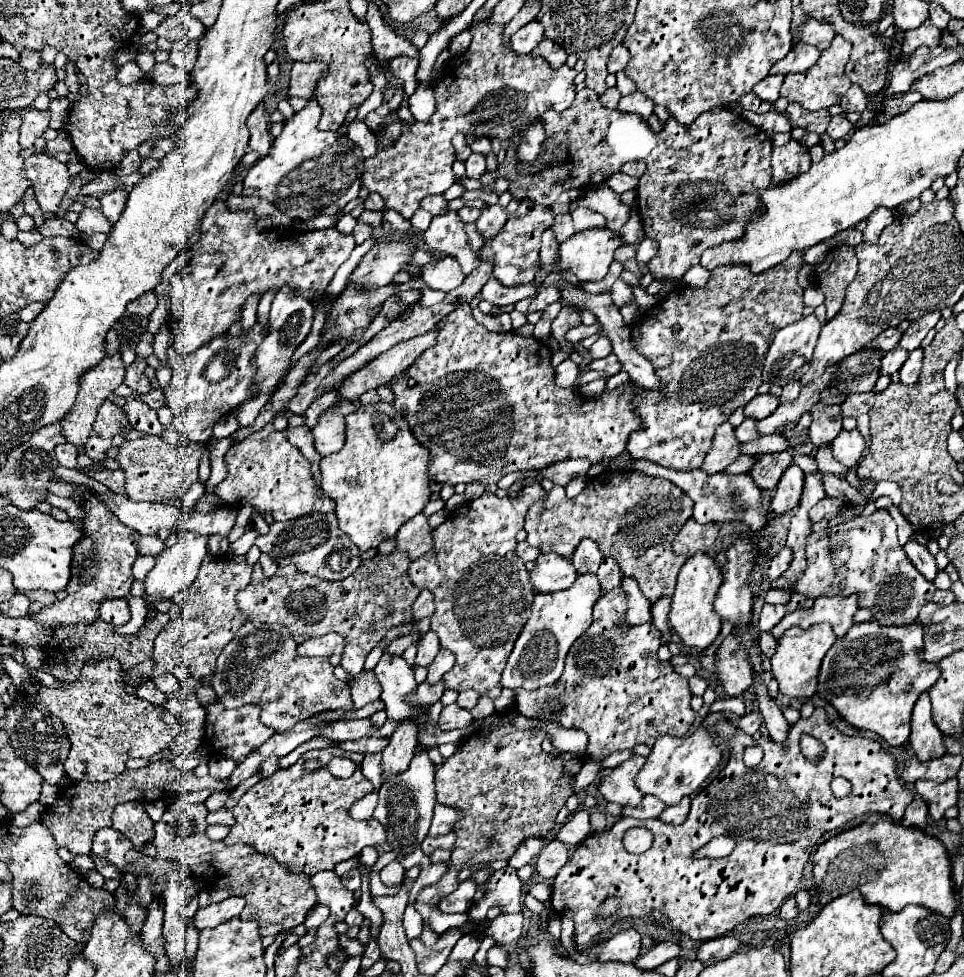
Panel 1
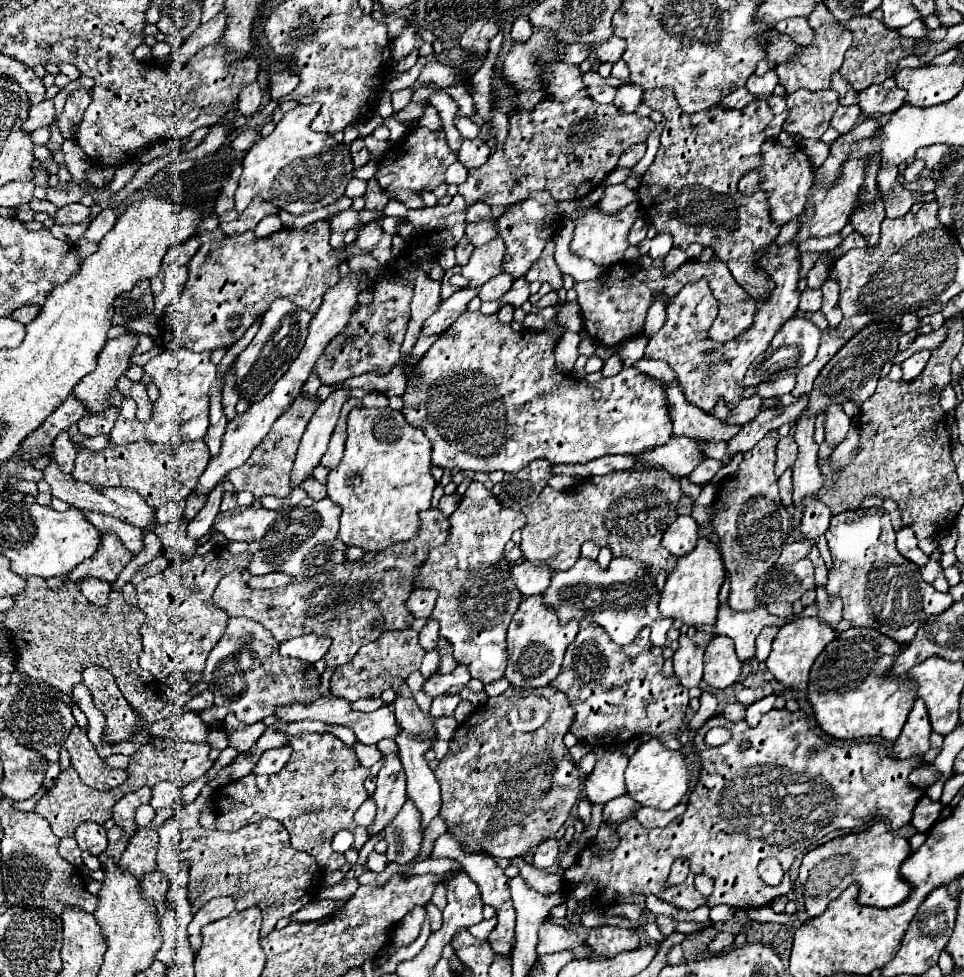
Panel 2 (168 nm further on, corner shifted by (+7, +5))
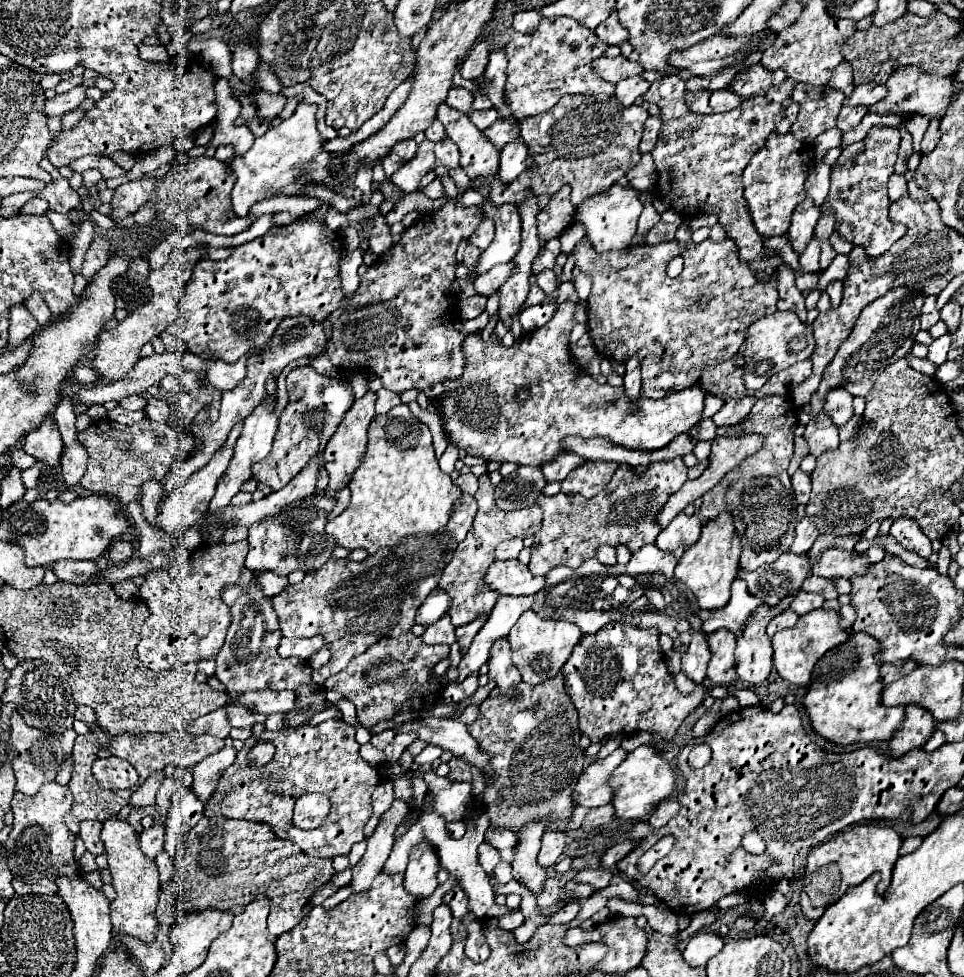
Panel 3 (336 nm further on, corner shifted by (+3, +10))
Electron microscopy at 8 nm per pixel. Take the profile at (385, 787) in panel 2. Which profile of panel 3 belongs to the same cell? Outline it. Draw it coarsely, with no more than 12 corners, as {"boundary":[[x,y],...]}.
{"boundary":[[394,800],[352,870],[352,892],[368,892],[392,852],[394,830],[410,808]]}

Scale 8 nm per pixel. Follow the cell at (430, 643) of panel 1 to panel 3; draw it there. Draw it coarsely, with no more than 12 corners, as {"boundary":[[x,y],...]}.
{"boundary":[[450,616],[428,626],[422,640],[426,644],[454,644],[456,626]]}

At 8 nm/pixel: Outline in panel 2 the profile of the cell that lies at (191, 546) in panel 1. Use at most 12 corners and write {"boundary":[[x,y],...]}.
{"boundary":[[214,487],[200,513],[188,521],[188,537],[198,541],[212,527],[222,487]]}

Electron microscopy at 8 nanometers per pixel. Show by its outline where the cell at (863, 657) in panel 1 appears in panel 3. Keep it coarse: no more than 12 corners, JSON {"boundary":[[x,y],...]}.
{"boundary":[[862,632],[818,660],[804,708],[832,744],[890,740],[880,644]]}

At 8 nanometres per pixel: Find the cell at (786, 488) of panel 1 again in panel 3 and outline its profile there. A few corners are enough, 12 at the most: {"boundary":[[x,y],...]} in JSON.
{"boundary":[[798,470],[792,486],[798,504],[808,504],[812,490],[810,474]]}

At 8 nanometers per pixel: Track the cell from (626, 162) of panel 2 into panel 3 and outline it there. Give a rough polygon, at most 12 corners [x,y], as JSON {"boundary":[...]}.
{"boundary":[[650,116],[644,124],[640,152],[652,152],[660,118]]}

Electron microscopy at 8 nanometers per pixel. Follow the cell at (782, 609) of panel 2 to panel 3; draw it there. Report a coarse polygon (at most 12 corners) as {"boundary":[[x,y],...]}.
{"boundary":[[800,592],[790,610],[808,614],[822,608],[822,594]]}

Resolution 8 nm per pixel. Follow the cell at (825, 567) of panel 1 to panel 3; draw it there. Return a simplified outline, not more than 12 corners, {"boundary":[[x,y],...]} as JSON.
{"boundary":[[786,552],[738,572],[748,592],[776,606],[810,574],[806,554]]}

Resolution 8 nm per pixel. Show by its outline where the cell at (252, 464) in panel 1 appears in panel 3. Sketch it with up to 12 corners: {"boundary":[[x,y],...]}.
{"boundary":[[312,366],[288,374],[290,402],[256,480],[284,488],[328,444],[356,400]]}

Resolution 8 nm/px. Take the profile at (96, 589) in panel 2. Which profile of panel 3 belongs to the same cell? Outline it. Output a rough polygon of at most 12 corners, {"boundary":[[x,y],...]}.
{"boundary":[[58,560],[58,580],[86,584],[98,574],[96,562]]}

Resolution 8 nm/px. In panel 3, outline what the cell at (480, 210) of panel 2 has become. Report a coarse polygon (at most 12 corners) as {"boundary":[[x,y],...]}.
{"boundary":[[498,206],[494,242],[476,274],[510,262],[522,242],[518,206]]}

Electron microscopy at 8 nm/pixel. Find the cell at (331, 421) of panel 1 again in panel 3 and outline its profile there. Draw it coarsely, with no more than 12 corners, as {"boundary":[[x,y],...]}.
{"boundary":[[368,390],[346,412],[324,450],[336,498],[366,452],[376,394]]}

